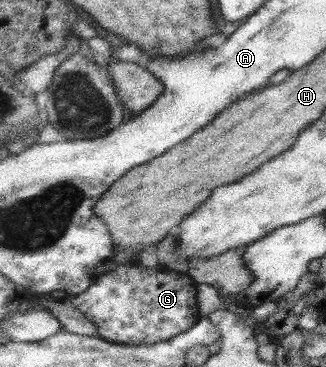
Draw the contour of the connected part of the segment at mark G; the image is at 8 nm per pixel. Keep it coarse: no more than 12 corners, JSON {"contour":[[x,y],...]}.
{"contour":[[126,263],[72,304],[101,338],[153,345],[203,316],[198,283]]}

